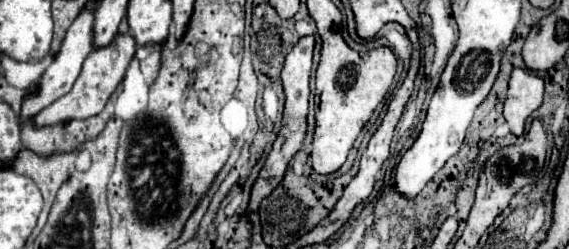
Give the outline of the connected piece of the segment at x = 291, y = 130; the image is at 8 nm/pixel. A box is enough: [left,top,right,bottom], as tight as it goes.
[249,35,315,213]

